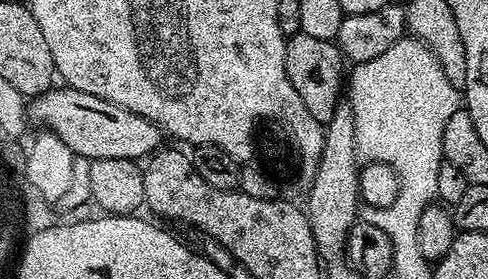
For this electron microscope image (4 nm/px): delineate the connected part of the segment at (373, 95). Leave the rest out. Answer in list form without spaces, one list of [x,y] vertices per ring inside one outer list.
[[[402,38],[384,54],[379,54],[379,58],[371,58],[371,62],[356,65],[352,71],[347,76],[347,104],[352,108],[355,118],[357,155],[362,161],[377,161],[393,167],[400,180],[392,204],[386,208],[372,209],[370,216],[367,216],[368,223],[379,226],[390,234],[416,234],[419,230],[419,218],[423,218],[423,210],[427,210],[427,206],[437,200],[439,166],[443,163],[443,130],[447,127],[451,114],[462,107],[462,93],[451,84],[435,53],[416,38]]]

